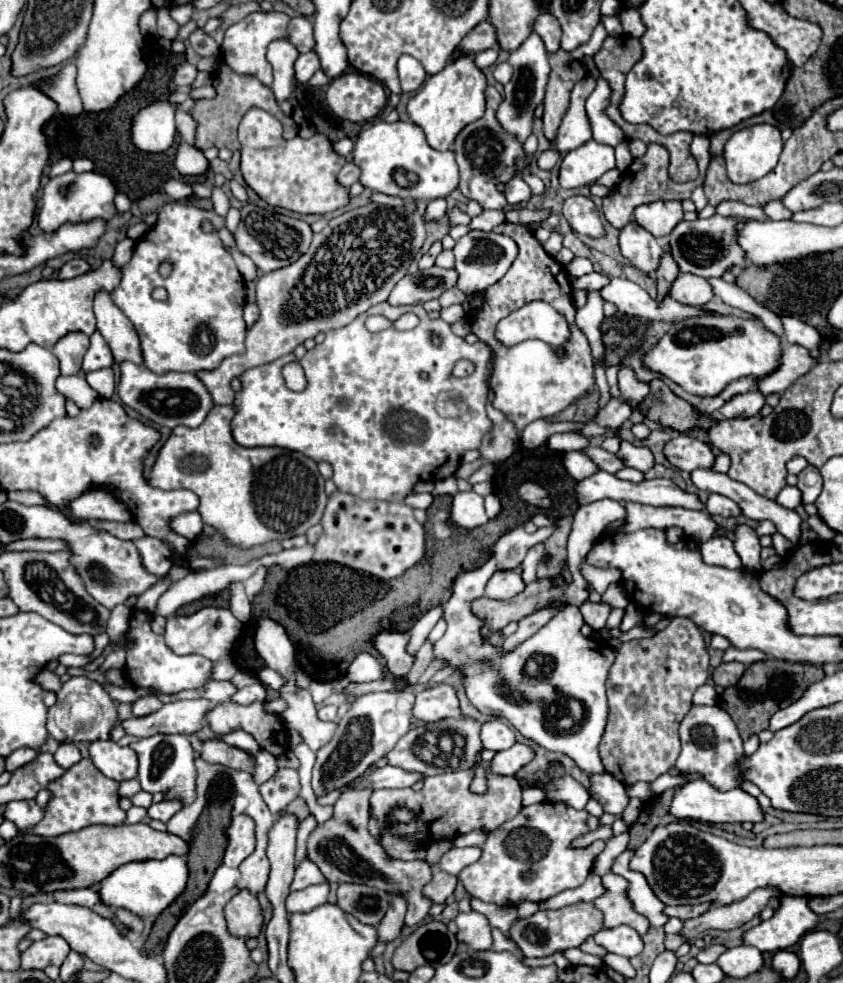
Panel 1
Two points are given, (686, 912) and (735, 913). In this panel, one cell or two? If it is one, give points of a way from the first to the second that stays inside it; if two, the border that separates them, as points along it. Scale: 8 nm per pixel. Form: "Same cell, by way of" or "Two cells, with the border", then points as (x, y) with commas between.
Two cells, with the border (684, 921), (690, 920), (691, 918), (696, 918), (697, 916), (701, 916), (701, 914), (707, 912), (709, 908), (712, 908), (712, 905)

